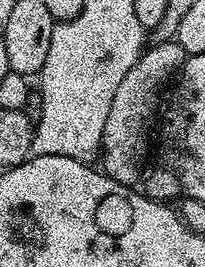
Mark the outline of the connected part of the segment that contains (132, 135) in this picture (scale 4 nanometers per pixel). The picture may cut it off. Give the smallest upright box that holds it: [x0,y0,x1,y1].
[100,41,186,185]

